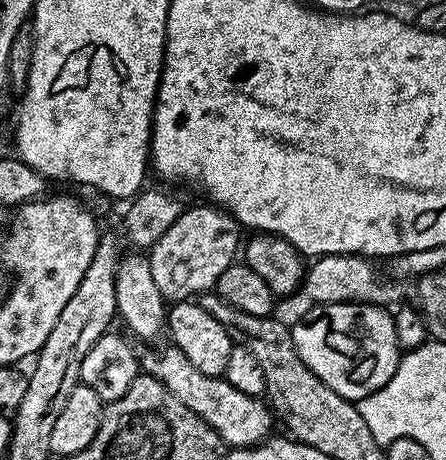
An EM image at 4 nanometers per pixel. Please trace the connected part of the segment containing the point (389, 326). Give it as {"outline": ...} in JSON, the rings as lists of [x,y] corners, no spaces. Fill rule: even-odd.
{"outline":[[[327,303],[324,305],[317,305],[312,308],[314,311],[309,311],[297,324],[292,324],[292,333],[294,337],[295,349],[298,351],[299,357],[302,358],[303,364],[307,365],[307,369],[311,373],[315,373],[324,385],[330,386],[340,397],[356,401],[359,399],[366,399],[371,393],[375,393],[379,389],[383,389],[383,385],[387,385],[387,381],[391,381],[391,377],[395,373],[395,369],[401,363],[403,348],[397,343],[395,337],[395,325],[393,324],[393,315],[390,312],[385,312],[381,305],[374,305],[372,303]]]}

